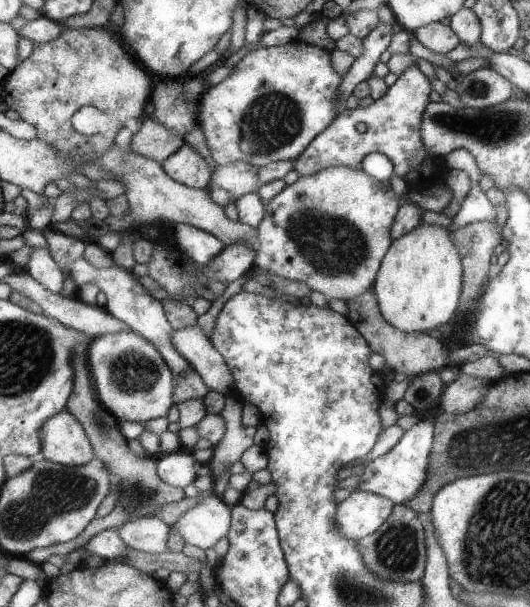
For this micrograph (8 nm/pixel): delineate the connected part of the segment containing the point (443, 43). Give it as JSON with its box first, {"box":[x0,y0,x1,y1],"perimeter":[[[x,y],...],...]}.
{"box":[410,22,460,54],"perimeter":[[[440,22],[415,28],[410,34],[414,34],[424,47],[441,54],[453,51],[453,48],[460,43],[453,28]]]}

